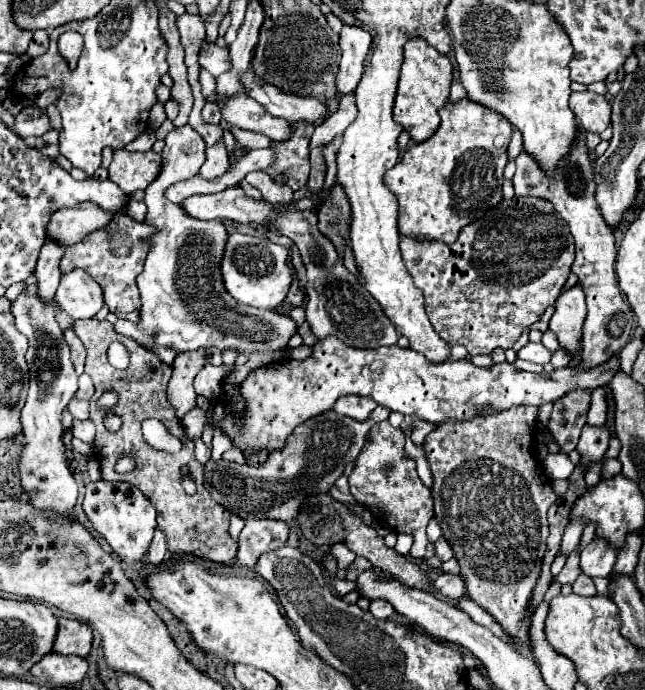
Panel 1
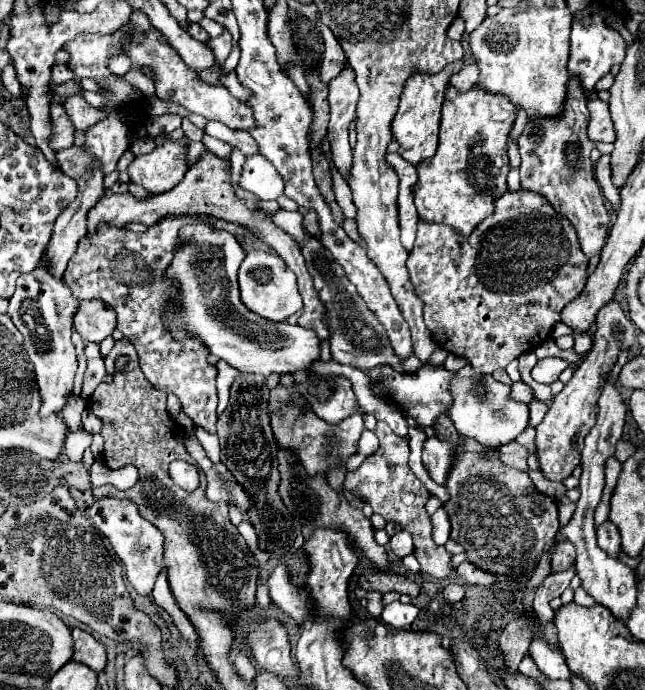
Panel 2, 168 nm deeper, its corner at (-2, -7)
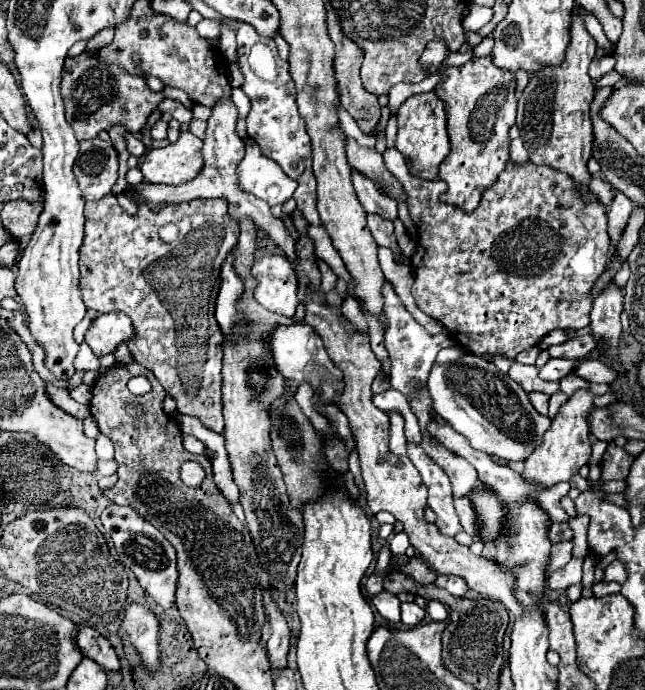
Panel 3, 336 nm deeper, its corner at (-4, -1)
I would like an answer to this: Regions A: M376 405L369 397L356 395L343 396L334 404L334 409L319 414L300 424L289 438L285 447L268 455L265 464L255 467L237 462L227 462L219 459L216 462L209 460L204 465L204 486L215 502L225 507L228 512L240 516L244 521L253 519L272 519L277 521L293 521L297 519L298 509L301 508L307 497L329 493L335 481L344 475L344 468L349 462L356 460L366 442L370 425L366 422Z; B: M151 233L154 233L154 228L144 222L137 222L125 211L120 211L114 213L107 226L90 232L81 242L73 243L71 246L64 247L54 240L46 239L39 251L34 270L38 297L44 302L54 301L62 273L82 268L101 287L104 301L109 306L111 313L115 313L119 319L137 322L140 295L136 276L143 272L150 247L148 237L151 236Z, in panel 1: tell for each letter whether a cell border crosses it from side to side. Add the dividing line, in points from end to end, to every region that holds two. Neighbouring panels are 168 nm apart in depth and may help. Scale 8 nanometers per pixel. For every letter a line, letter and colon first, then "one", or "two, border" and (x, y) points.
A: two, border (333, 410), (342, 415), (365, 421)
B: two, border (64, 247), (63, 255), (59, 261), (61, 273)

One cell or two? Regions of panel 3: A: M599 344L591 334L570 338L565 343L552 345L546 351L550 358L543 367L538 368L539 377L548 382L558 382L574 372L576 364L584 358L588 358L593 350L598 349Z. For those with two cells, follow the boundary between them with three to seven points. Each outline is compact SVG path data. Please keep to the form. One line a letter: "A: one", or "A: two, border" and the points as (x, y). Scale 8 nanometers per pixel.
A: two, border (550, 357), (555, 356), (576, 359), (578, 361)

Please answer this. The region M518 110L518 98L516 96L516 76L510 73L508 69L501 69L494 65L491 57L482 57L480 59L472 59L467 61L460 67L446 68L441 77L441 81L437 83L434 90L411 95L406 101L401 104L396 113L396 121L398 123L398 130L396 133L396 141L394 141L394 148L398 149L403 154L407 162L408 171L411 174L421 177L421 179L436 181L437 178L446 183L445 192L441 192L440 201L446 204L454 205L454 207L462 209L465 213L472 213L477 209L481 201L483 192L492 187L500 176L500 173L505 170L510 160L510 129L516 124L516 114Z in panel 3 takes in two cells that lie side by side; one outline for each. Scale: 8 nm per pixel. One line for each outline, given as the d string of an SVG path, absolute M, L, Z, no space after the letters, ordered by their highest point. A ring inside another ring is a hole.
M490 56L482 57L467 61L460 67L446 68L434 90L445 104L450 142L450 152L438 170L438 179L446 183L446 190L441 192L440 201L454 205L465 213L472 213L480 204L483 192L495 184L510 160L510 129L516 124L518 110L516 76L508 69L495 66Z
M435 90L414 94L401 104L396 113L398 130L394 148L403 154L408 171L421 179L436 181L439 165L450 152L445 104Z

